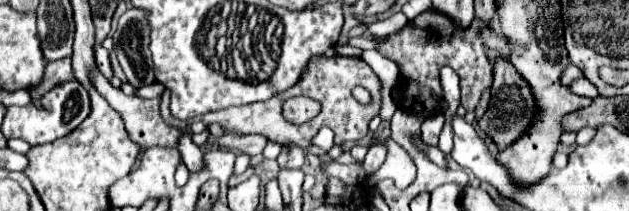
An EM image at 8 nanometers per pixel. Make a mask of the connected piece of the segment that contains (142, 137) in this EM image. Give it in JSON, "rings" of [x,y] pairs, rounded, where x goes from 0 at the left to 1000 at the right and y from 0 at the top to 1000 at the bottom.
{"rings":[[[157,332],[145,346],[145,384],[148,408],[154,412],[154,431],[176,488],[176,507],[196,555],[202,630],[218,687],[224,687],[227,706],[237,706],[237,697],[246,697],[246,687],[253,687],[253,697],[281,697],[281,668],[285,668],[291,621],[281,611],[281,602],[272,602],[259,573],[259,555],[253,545],[253,469],[205,460],[196,431],[183,422]]]}

